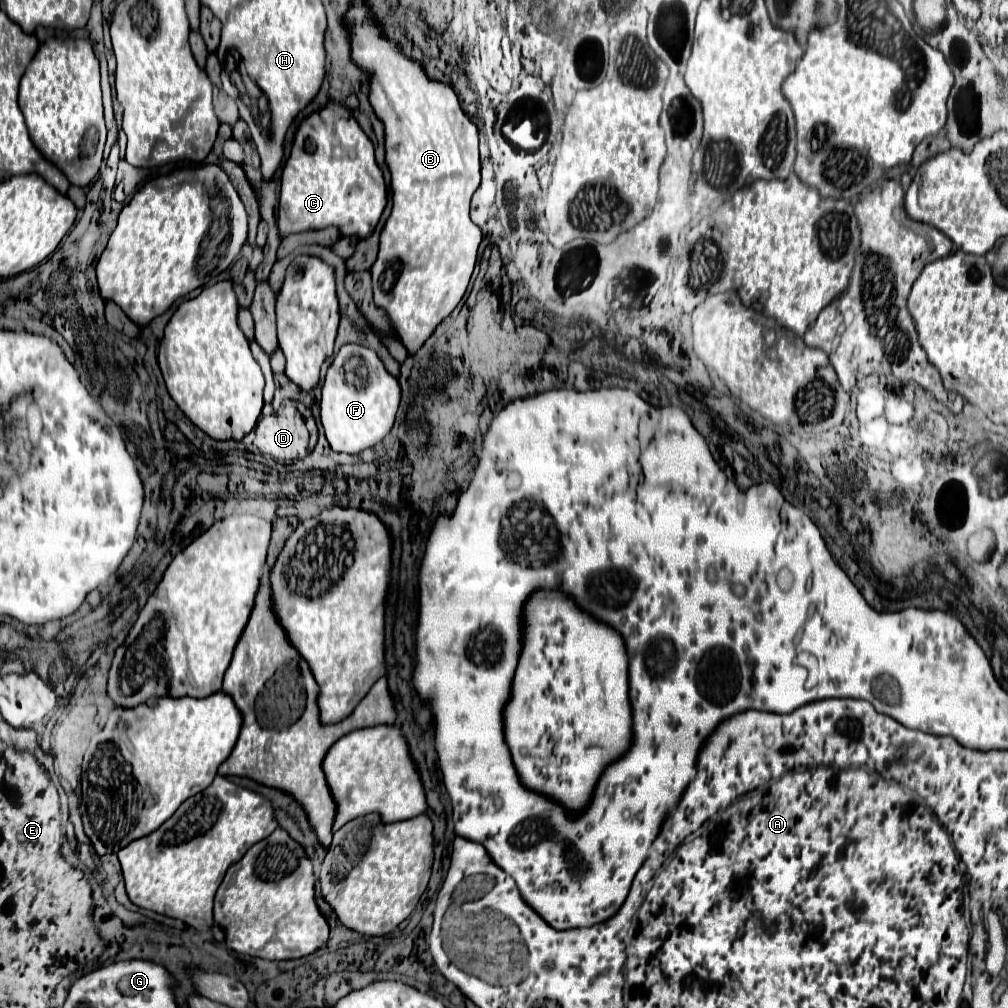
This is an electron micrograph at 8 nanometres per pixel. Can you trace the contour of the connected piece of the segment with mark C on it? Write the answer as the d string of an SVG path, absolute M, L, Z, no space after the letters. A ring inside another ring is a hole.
M330 103L326 109L306 117L294 137L292 153L282 171L282 191L280 191L280 209L278 209L278 229L286 237L290 233L300 233L308 229L338 227L344 237L368 237L380 221L380 215L386 207L388 191L382 169L374 157L374 145L360 129L358 121L350 111L340 103Z

